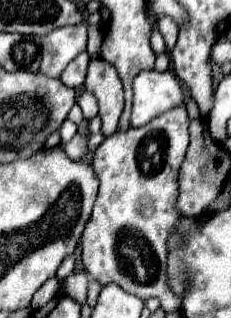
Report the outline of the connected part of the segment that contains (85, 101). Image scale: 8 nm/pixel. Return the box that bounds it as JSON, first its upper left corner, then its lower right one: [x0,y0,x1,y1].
[78,89,98,121]

